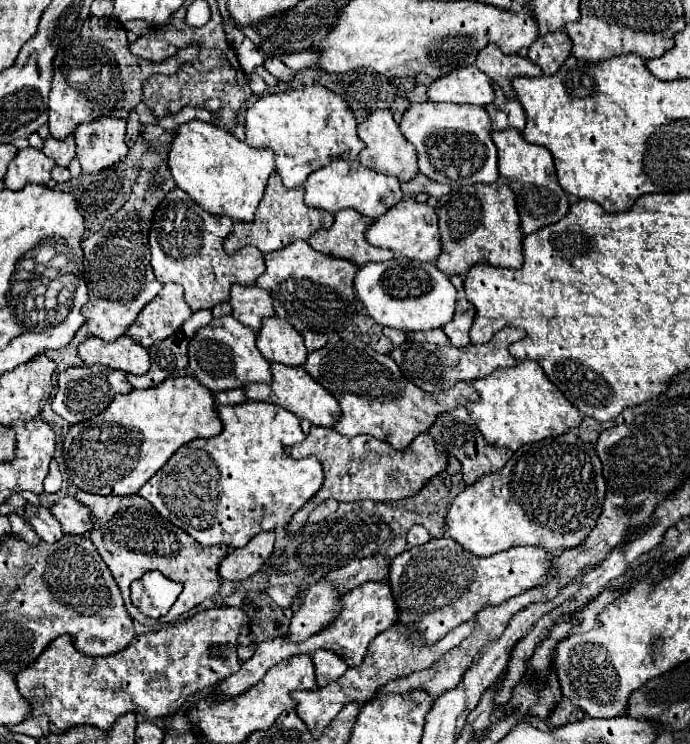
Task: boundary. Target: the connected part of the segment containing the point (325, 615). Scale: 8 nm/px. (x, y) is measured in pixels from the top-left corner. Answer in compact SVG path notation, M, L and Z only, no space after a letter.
M328 582L314 584L300 604L298 610L294 610L294 618L290 622L288 638L292 642L302 642L328 626L336 612L340 610L340 594L336 594L336 588Z

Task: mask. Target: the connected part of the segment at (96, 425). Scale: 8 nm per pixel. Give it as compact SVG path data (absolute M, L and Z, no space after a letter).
M182 376L182 378L168 378L160 382L160 386L148 390L132 390L130 394L116 396L104 414L90 418L88 422L80 422L70 426L66 436L62 438L62 450L66 468L70 472L72 484L84 492L92 494L136 494L148 478L152 478L168 460L170 456L186 442L194 438L212 438L222 432L222 422L214 412L214 394L204 390L196 378Z

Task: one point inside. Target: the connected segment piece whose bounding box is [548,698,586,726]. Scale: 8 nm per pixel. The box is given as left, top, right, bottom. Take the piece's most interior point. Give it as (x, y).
(566, 712)

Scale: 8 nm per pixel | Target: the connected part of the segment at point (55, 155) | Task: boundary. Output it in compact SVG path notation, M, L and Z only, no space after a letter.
M70 134L64 140L56 140L56 138L46 138L44 140L44 148L42 152L48 154L48 158L52 158L58 166L68 166L70 160L76 156L76 144L74 144L74 136Z

